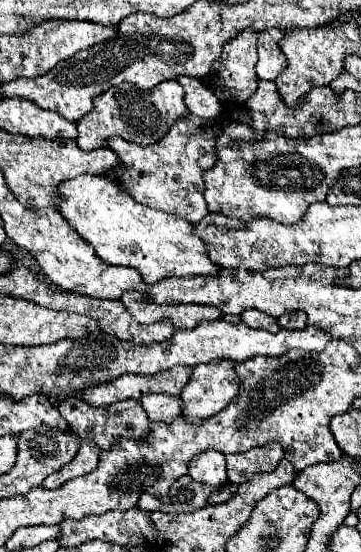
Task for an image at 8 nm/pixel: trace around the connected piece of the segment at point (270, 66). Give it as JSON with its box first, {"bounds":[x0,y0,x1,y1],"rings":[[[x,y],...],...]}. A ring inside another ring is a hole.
{"bounds":[256,29,286,81],"rings":[[[266,29],[258,35],[258,65],[256,73],[260,79],[274,81],[286,69],[286,57],[278,47],[278,41],[284,39],[286,31],[282,29]]]}

